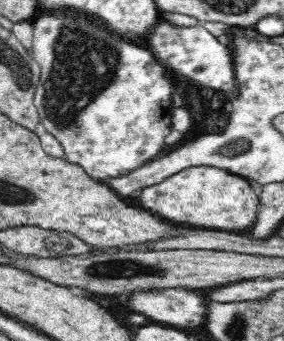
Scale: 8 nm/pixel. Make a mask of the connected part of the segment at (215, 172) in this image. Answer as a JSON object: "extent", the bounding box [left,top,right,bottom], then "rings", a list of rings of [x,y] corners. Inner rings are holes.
{"extent":[140,167,259,233],"rings":[[[190,167],[160,185],[146,187],[140,197],[143,209],[176,223],[238,233],[258,221],[259,198],[247,178],[219,167]]]}

